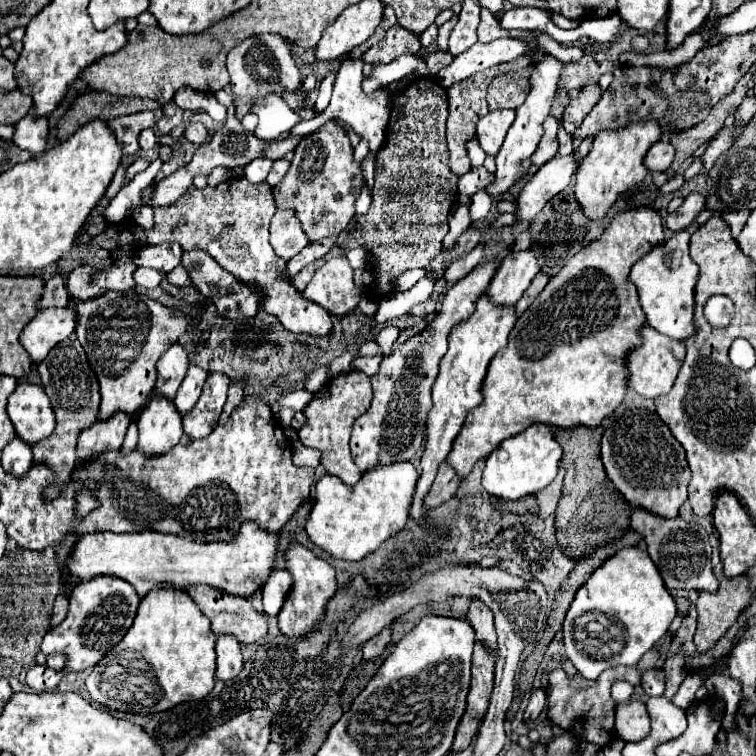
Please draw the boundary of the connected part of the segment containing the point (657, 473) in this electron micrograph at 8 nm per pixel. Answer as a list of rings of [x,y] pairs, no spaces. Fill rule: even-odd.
[[[626,408],[626,410],[616,410],[610,418],[606,418],[602,422],[602,428],[604,428],[604,434],[600,440],[600,458],[604,464],[606,476],[614,484],[614,488],[628,500],[632,508],[650,510],[652,514],[658,514],[660,518],[676,518],[680,506],[686,502],[690,468],[688,468],[682,444],[672,436],[672,432],[662,422],[662,418],[658,418],[658,414],[650,412],[648,408]]]

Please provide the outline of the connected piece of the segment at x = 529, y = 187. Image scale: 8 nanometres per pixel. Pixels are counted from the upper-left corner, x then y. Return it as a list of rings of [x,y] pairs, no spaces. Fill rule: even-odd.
[[[574,152],[568,156],[556,156],[546,162],[524,186],[520,198],[516,200],[518,220],[532,220],[548,200],[560,194],[568,184],[572,174],[578,170],[582,158]]]

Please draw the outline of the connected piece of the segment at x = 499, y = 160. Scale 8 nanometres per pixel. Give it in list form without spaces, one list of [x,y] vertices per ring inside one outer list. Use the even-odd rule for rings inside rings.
[[[538,52],[538,58],[536,58],[536,66],[532,70],[532,78],[530,78],[530,94],[526,98],[526,102],[522,106],[516,108],[516,120],[512,124],[512,128],[508,130],[508,136],[500,148],[500,152],[496,154],[496,180],[486,188],[486,192],[494,198],[506,194],[514,184],[518,184],[522,180],[522,176],[532,176],[536,172],[536,168],[532,170],[532,166],[524,172],[522,170],[522,160],[528,160],[536,148],[538,148],[538,142],[542,138],[542,124],[550,112],[550,104],[554,100],[554,94],[556,94],[556,84],[558,84],[558,78],[560,78],[560,70],[564,68],[564,64],[560,60],[556,60],[554,56],[548,56],[548,54],[542,54]]]

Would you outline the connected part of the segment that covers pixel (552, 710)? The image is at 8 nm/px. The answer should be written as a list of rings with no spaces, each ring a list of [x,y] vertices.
[[[652,648],[646,652],[634,666],[614,666],[604,670],[596,680],[588,680],[584,676],[568,678],[562,668],[548,672],[548,686],[546,686],[546,702],[548,702],[548,718],[560,726],[562,730],[572,730],[576,722],[582,722],[582,738],[586,742],[592,742],[600,748],[610,744],[614,734],[614,700],[610,696],[610,688],[616,680],[630,682],[632,686],[638,686],[642,680],[642,674],[650,668],[654,668],[658,662],[658,650]]]

